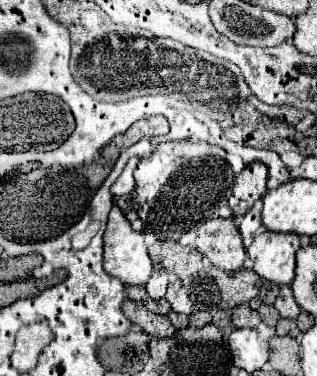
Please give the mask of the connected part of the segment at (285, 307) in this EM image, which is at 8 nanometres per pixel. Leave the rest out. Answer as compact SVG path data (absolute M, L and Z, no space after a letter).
M281 286L281 292L279 292L277 300L275 300L275 308L279 310L281 318L297 318L299 310L301 310L297 306L297 302L295 302L293 292L291 292L289 286Z

